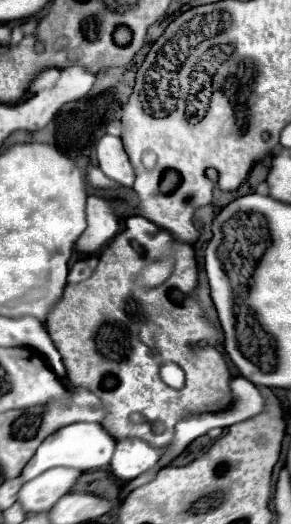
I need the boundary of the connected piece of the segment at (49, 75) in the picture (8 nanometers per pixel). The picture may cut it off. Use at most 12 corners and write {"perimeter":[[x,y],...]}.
{"perimeter":[[60,69],[42,71],[30,85],[30,93],[54,85]]}

